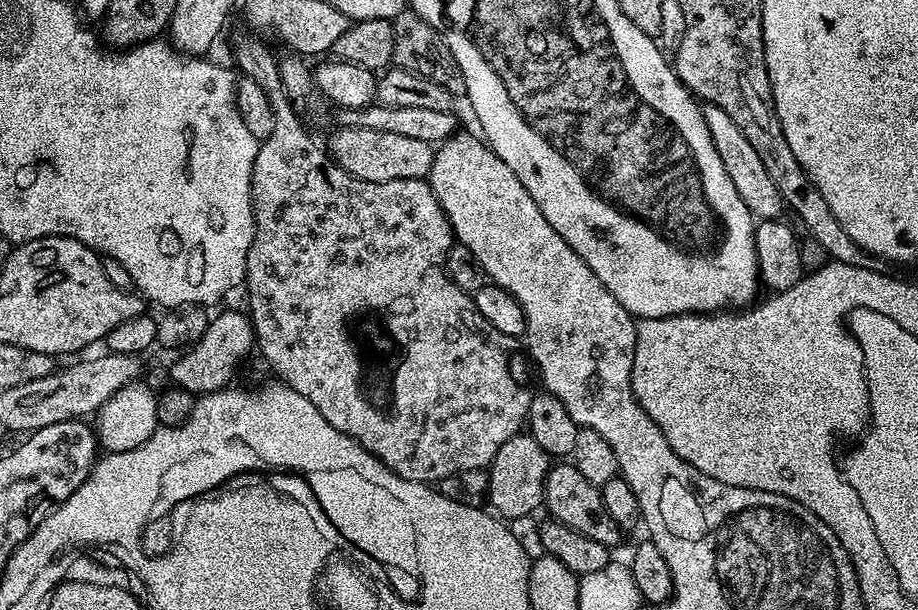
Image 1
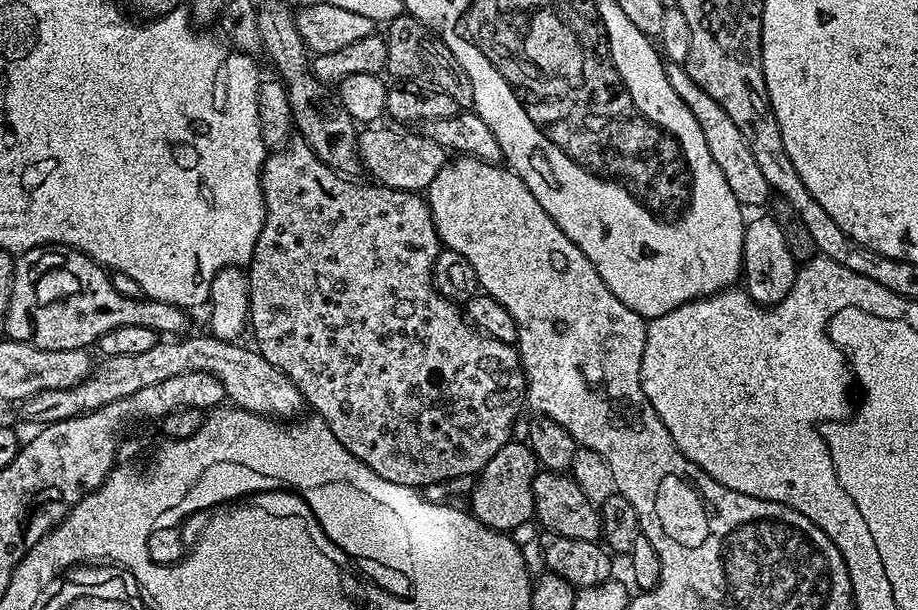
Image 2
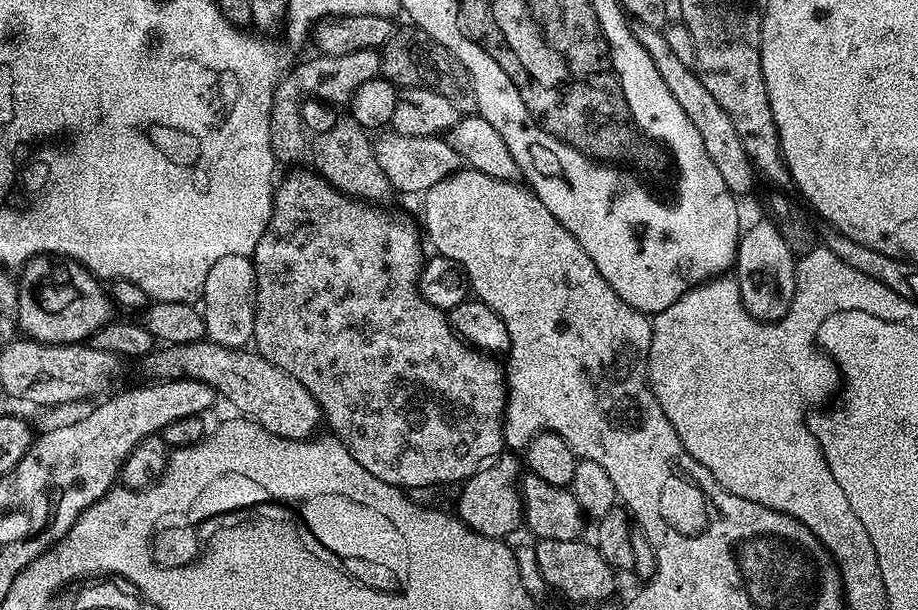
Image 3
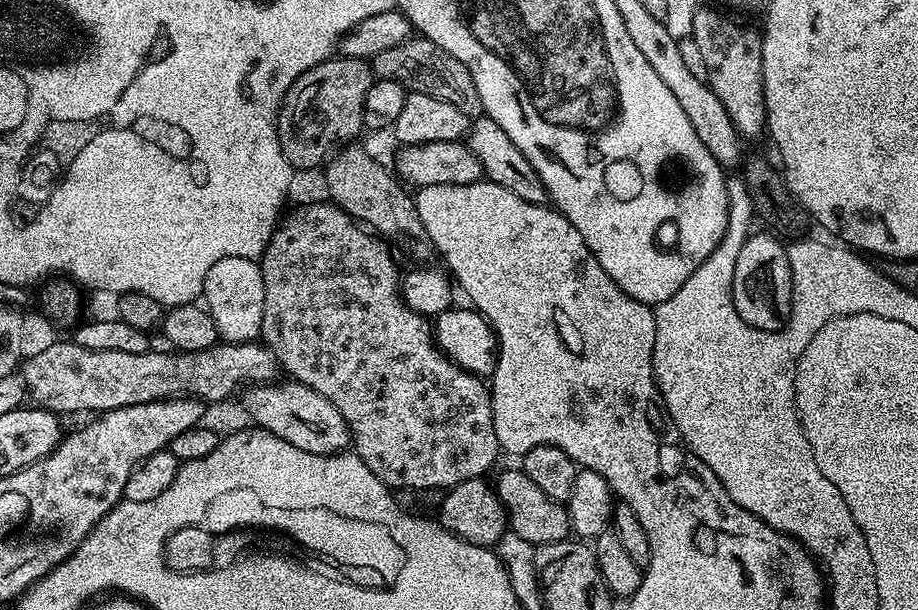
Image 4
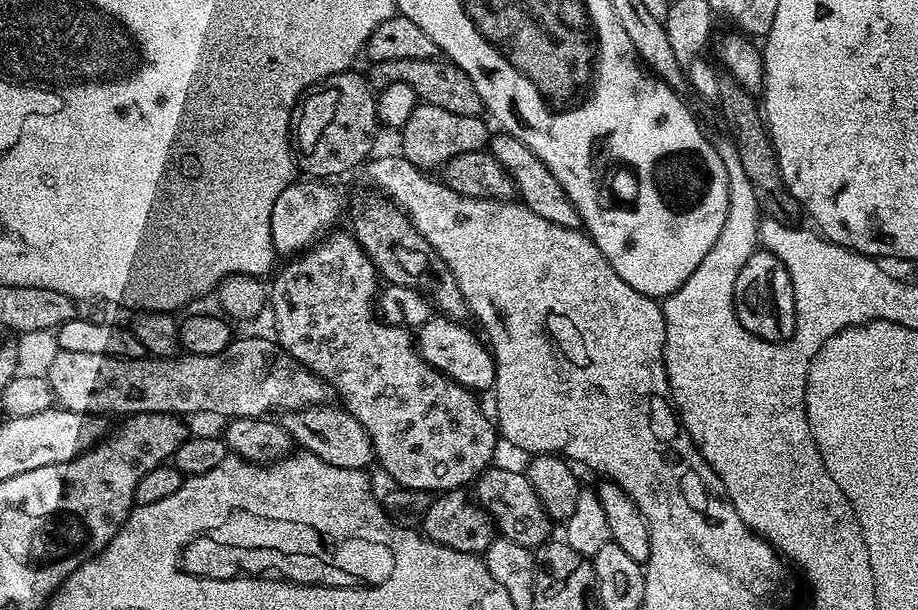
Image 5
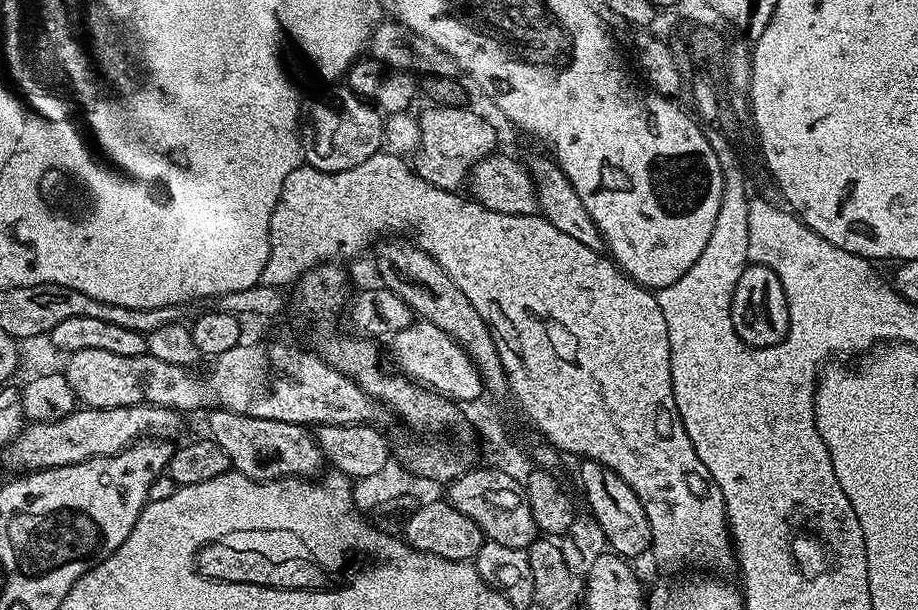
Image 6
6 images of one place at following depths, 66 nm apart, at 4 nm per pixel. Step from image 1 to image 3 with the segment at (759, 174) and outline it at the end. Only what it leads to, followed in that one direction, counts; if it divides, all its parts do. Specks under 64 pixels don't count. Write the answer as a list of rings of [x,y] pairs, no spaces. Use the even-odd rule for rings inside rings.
[[[636,22],[632,24],[632,32],[638,38],[638,42],[642,42],[642,50],[646,50],[646,54],[650,54],[650,58],[654,61],[658,74],[662,74],[662,82],[666,82],[670,94],[674,94],[674,98],[678,98],[678,106],[682,106],[682,110],[686,110],[686,118],[690,118],[690,122],[694,122],[694,130],[698,130],[698,135],[702,138],[702,146],[706,146],[706,155],[710,157],[710,162],[714,162],[718,174],[722,174],[722,182],[726,182],[726,186],[732,191],[733,196],[743,198],[755,186],[756,180],[758,181],[758,173],[752,167],[750,158],[746,154],[746,146],[742,146],[742,138],[738,134],[734,122],[730,122],[730,114],[726,114],[726,110],[722,110],[722,106],[718,106],[717,100],[710,95],[710,90],[706,90],[706,86],[702,86],[700,77],[696,75],[690,65],[675,56],[674,49],[666,43],[661,29]]]

